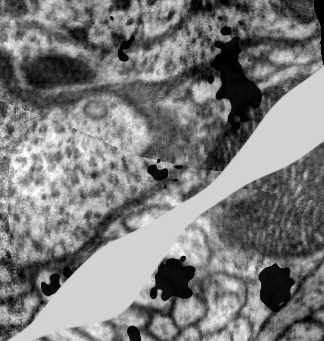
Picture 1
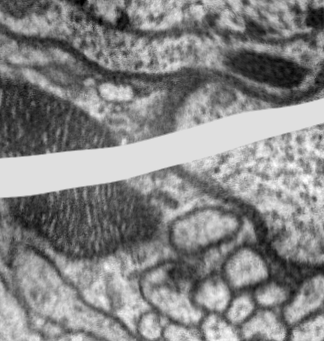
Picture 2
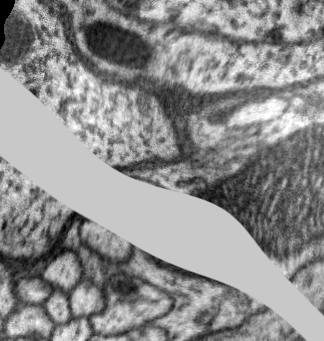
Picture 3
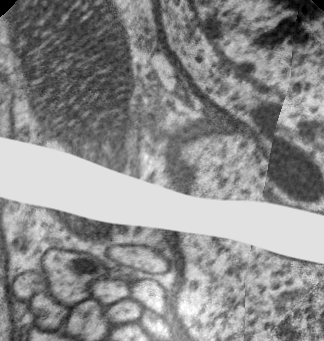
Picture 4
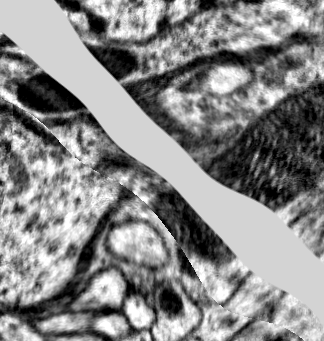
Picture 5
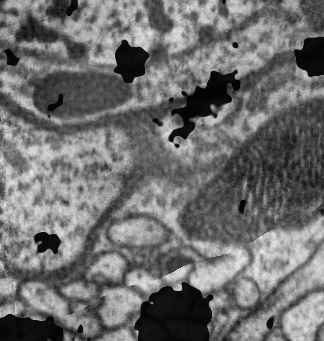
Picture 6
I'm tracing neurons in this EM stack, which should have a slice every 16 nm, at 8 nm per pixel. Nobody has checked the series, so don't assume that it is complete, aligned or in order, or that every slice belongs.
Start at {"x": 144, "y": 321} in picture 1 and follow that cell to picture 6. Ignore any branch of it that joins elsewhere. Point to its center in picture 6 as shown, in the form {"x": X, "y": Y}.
{"x": 79, "y": 291}

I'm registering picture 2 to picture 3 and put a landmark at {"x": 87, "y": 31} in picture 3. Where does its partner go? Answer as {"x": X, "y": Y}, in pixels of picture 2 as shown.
{"x": 302, "y": 73}

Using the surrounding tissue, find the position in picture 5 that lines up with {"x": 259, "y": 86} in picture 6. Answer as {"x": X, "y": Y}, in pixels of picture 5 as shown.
{"x": 275, "y": 63}

